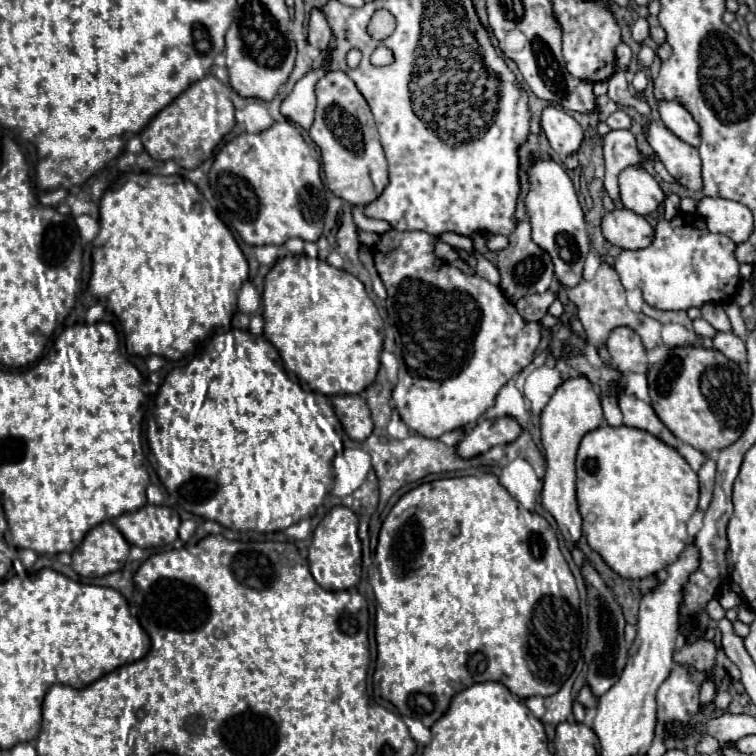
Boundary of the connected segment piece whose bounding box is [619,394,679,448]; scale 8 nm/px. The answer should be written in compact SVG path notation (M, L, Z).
M635 394L633 396L619 396L619 408L623 412L623 424L625 426L633 426L633 428L641 428L647 430L649 434L657 436L659 440L663 440L665 444L677 448L679 440L671 434L671 430L657 418L655 410L651 408L651 404L639 400Z

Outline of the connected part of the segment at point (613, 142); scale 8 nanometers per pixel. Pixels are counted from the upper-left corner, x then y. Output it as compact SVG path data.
M611 130L603 138L603 152L605 152L605 188L609 192L611 186L617 184L617 174L633 164L641 162L641 154L637 150L635 136L629 130Z

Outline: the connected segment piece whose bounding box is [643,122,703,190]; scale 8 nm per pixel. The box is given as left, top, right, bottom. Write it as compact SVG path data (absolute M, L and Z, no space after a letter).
M649 122L643 126L645 138L659 160L665 164L667 172L677 178L677 182L691 190L701 190L701 160L697 148L679 140L661 122Z

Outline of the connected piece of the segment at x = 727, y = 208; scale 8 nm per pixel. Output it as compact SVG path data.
M701 198L697 212L705 218L707 228L717 234L729 236L735 244L747 242L753 232L751 210L739 202L723 198Z

